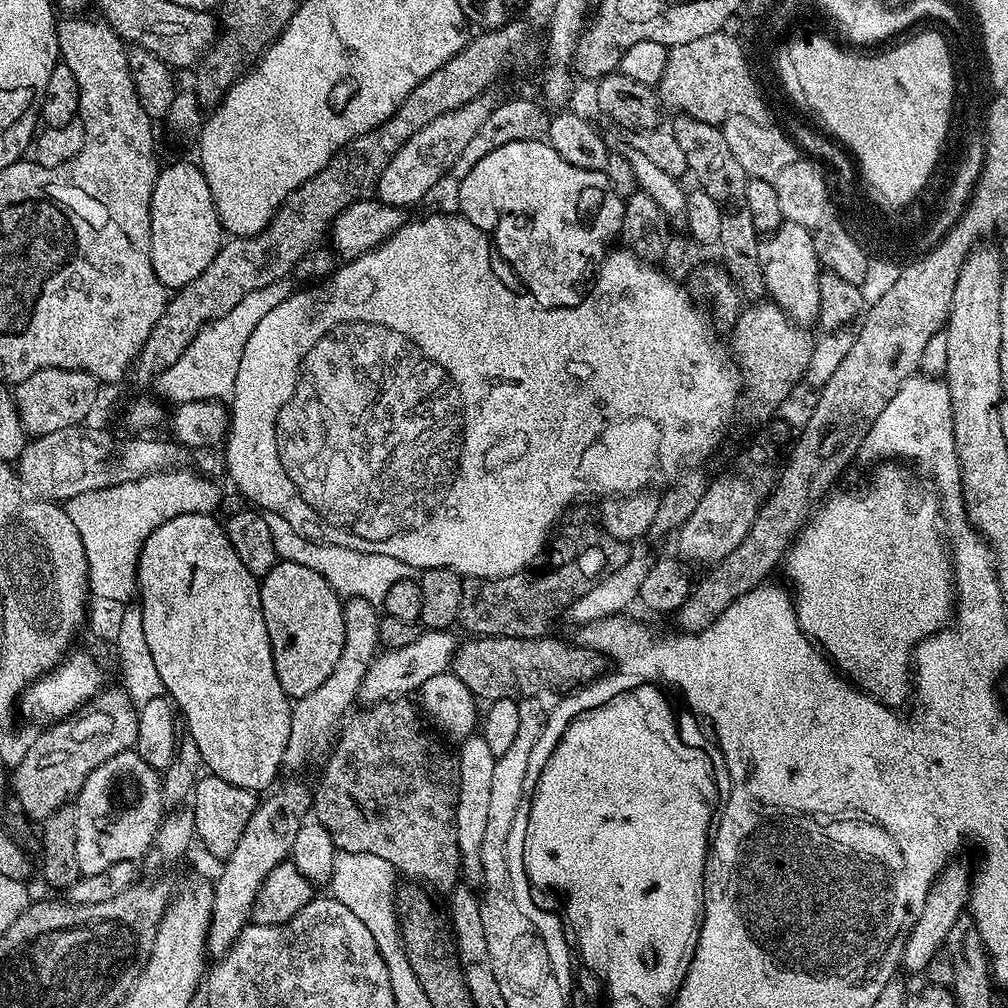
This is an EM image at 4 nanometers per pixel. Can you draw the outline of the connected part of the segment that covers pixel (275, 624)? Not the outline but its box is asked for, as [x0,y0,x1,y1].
[259,560,344,701]

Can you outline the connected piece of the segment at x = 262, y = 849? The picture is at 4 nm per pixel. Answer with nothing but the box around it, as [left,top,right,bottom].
[206,784,314,958]

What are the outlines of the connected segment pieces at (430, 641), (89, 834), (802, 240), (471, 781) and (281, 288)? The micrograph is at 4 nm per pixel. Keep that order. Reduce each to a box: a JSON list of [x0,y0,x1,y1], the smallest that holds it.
[[358,630,458,705],[74,750,166,876],[758,220,822,325],[456,734,497,885],[154,278,294,405]]

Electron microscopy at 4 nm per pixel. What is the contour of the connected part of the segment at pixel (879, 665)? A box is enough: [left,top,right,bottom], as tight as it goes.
[786,462,954,710]

